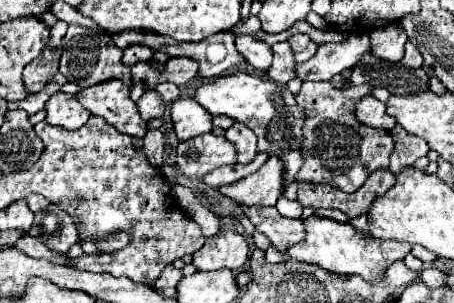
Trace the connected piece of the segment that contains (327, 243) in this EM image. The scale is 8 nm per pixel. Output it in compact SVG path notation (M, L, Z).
M311 215L303 219L305 225L305 237L291 245L289 249L267 249L267 261L269 263L281 263L285 259L297 259L305 263L313 263L323 267L325 271L331 271L335 275L359 275L369 283L377 283L381 275L385 273L385 267L393 265L399 259L405 259L405 255L411 251L409 243L397 243L397 241L381 241L381 239L361 239L361 235L355 233L355 229L349 223L337 223L333 219L323 219L317 215Z

